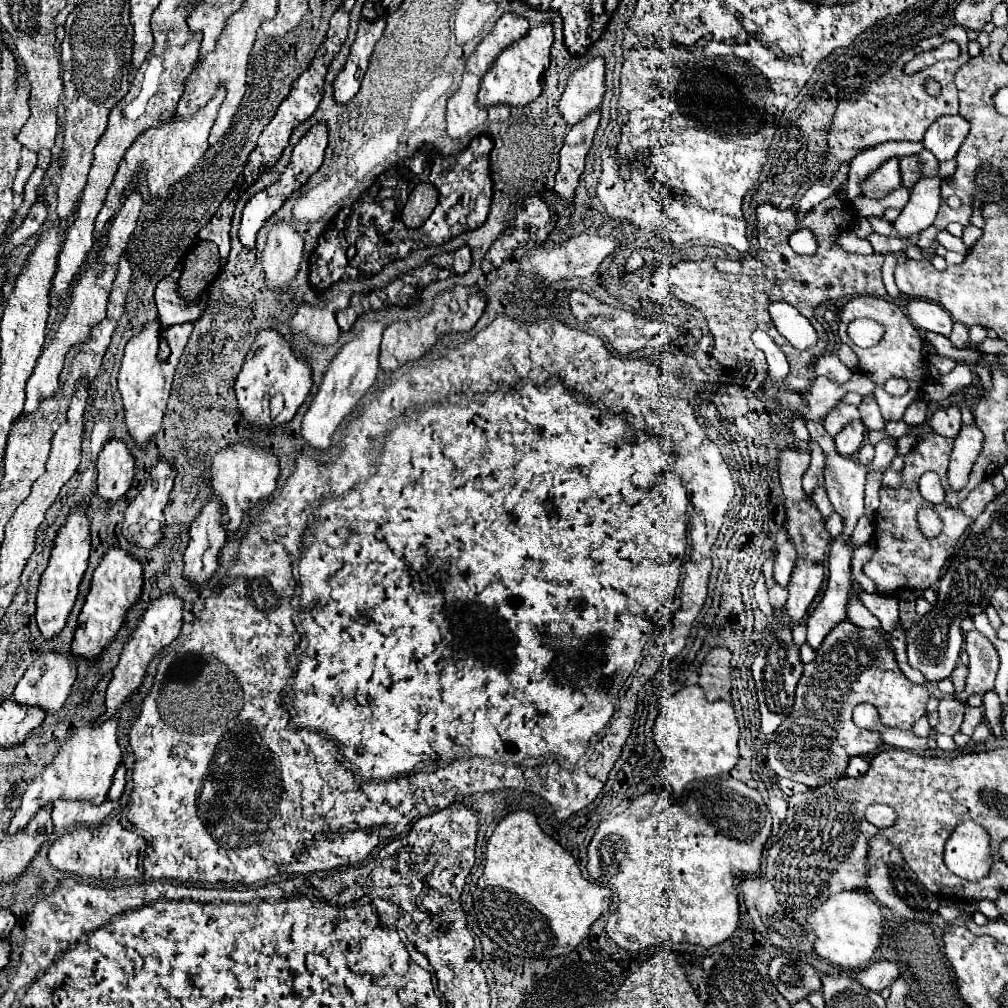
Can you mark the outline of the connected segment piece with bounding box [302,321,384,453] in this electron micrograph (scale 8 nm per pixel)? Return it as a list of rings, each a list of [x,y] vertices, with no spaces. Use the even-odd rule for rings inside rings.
[[[366,321],[362,325],[362,331],[352,341],[344,343],[342,349],[338,351],[338,355],[332,359],[332,363],[324,375],[324,381],[302,419],[302,437],[316,449],[328,453],[328,449],[332,445],[332,439],[330,439],[332,433],[338,429],[342,419],[352,413],[352,409],[364,397],[364,393],[374,385],[378,371],[380,371],[378,355],[380,355],[382,331],[384,331],[384,323]]]

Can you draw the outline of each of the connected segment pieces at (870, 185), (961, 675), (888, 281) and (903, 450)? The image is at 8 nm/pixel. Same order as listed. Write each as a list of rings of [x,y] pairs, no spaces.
[[[894,157],[894,159],[888,159],[882,167],[878,167],[862,183],[862,195],[870,197],[870,199],[882,199],[882,197],[886,197],[890,191],[894,191],[900,185],[902,185],[900,167],[898,167],[898,159]]]
[[[958,665],[958,667],[952,671],[950,681],[952,681],[952,685],[954,685],[954,691],[956,691],[956,693],[962,693],[962,691],[964,691],[966,675],[968,675],[968,667],[966,667],[966,665]]]
[[[886,255],[886,261],[882,266],[882,279],[888,291],[888,297],[896,299],[900,295],[896,283],[894,283],[894,267],[896,267],[896,255]]]
[[[905,435],[897,439],[897,454],[906,456],[915,447],[917,440],[910,436]]]

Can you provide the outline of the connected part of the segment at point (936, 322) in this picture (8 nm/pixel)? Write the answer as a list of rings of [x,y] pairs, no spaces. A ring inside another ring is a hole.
[[[912,299],[906,309],[910,321],[914,327],[920,327],[924,331],[940,333],[940,335],[950,335],[952,331],[952,317],[938,305],[926,299]]]

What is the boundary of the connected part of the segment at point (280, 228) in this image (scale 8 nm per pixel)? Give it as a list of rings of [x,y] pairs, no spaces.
[[[284,221],[272,225],[262,251],[262,265],[270,289],[280,291],[290,283],[302,261],[302,249],[304,239],[296,227]]]

